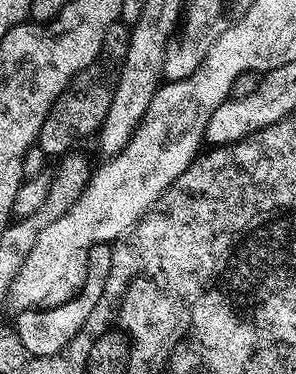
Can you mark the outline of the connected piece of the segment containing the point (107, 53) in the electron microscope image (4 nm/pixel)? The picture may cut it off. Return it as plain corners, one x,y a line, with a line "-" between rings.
119,20
112,24
106,33
102,45
100,61
88,68
84,68
71,81
69,87
52,104
48,116
44,116
44,124
40,124
37,146
48,156
65,156
75,149
74,146
81,138
97,135
104,124
104,116
108,116
108,104
112,104
114,83
112,76
117,75
122,58
128,52
130,26

